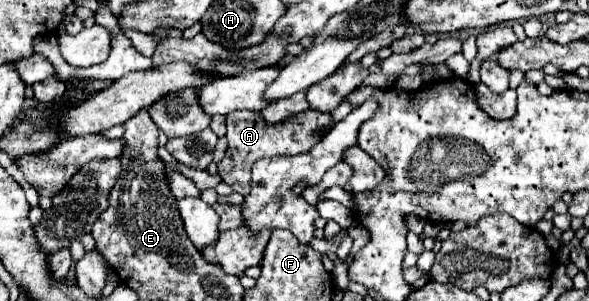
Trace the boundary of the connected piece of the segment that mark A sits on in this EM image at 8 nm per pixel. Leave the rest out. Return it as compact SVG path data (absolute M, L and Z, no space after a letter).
M236 110L226 116L226 138L228 138L228 152L218 162L218 174L222 180L232 186L234 192L246 196L250 192L250 168L256 160L268 158L268 156L282 156L282 154L300 154L308 152L312 146L316 146L322 138L322 126L330 122L330 114L318 112L318 110L306 110L300 114L294 114L278 124L266 122L260 114L250 110Z

